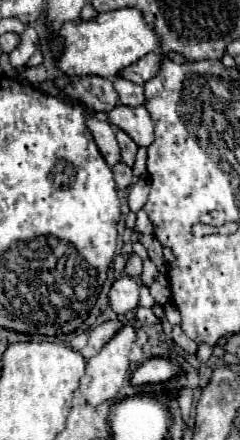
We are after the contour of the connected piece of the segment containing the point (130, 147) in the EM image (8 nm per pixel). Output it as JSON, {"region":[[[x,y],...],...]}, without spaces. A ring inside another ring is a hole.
{"region":[[[113,126],[115,128],[115,134],[117,134],[117,142],[119,142],[119,146],[121,146],[121,156],[123,156],[123,162],[127,164],[127,166],[133,166],[133,162],[135,162],[135,154],[137,154],[137,144],[121,130],[121,128],[117,128],[117,126]]]}

